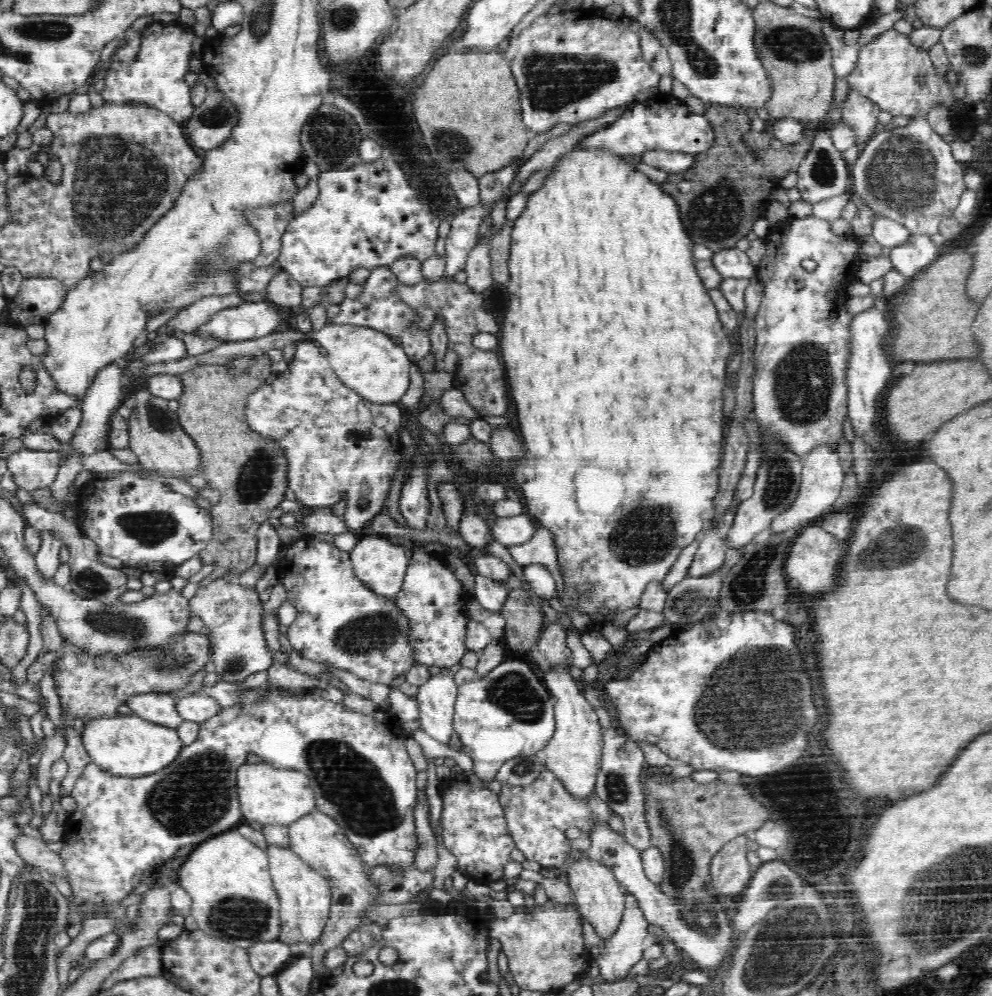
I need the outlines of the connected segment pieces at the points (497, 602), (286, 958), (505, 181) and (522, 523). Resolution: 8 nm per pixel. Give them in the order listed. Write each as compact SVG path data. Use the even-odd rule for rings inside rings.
M474 573L475 591L472 597L476 598L478 602L486 609L492 612L500 612L508 598L509 591L515 583L510 578L506 584L502 581L495 581L491 578L479 576Z
M280 940L246 944L251 967L261 977L275 976L295 957L290 945Z
M519 159L512 165L505 166L494 172L486 173L479 178L480 203L492 205L507 192L518 170Z
M524 512L518 516L498 517L491 531L496 542L510 547L528 542L536 534L537 528L532 515Z

